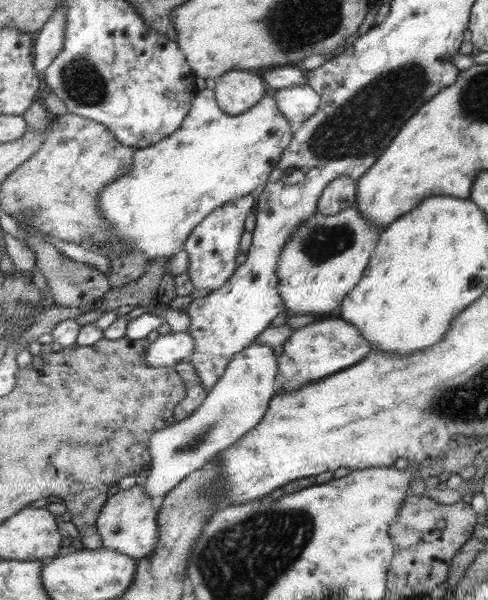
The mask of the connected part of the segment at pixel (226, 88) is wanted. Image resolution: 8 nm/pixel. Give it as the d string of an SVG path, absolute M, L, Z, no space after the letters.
M232 70L216 76L213 81L215 100L221 110L236 116L256 103L264 96L264 86L258 76L248 71Z

